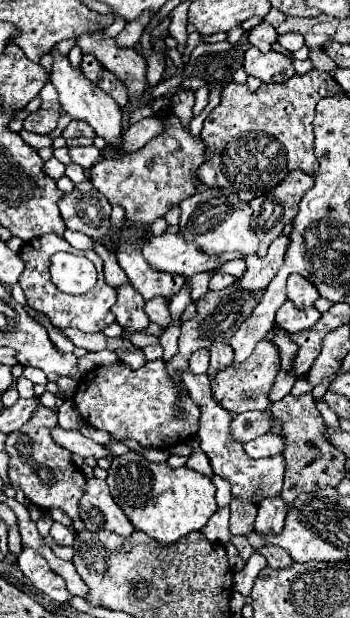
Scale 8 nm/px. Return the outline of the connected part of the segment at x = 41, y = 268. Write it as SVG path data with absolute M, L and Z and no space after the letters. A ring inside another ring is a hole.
M41 235L41 237L35 237L33 241L23 243L23 247L19 249L19 257L25 263L25 271L19 277L19 285L25 291L27 305L33 307L35 311L45 313L55 327L75 327L75 329L85 331L85 333L95 333L95 331L101 331L103 327L107 327L109 323L115 321L115 315L111 313L111 307L115 303L115 289L111 285L107 285L105 279L101 277L103 275L103 261L97 259L97 253L77 251L63 237L57 237L57 235ZM55 251L67 251L67 253L83 255L83 257L91 259L93 265L97 267L97 275L99 275L97 285L85 295L67 295L67 293L59 291L49 277L49 261L51 261L51 255Z

